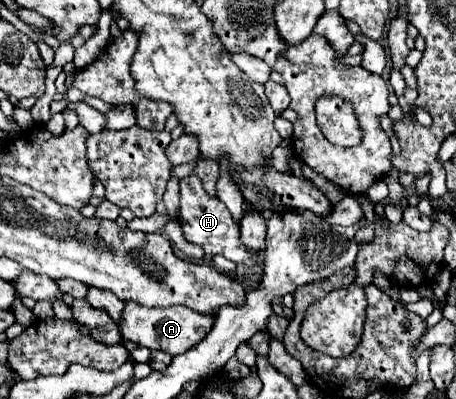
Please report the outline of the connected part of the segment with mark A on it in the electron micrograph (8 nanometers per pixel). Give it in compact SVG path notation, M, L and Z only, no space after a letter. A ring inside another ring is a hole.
M125 303L121 335L123 335L123 339L129 339L147 349L161 349L169 355L179 355L179 353L185 353L187 349L191 349L193 345L197 345L207 335L213 321L215 321L213 315L195 313L193 309L187 309L183 305L173 305L167 309L155 309L155 307L149 309L149 307L141 307L135 303Z

